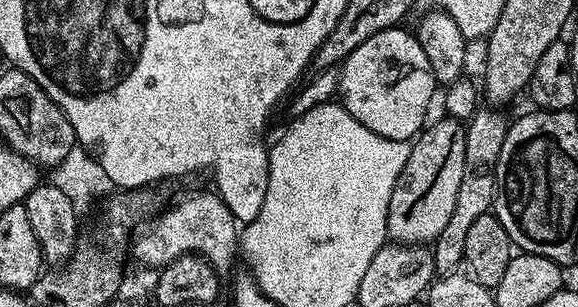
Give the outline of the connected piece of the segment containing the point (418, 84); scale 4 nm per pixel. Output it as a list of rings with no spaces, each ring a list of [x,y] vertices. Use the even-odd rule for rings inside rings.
[[[397,25],[374,33],[374,37],[362,41],[362,45],[344,59],[338,71],[338,99],[354,121],[362,121],[362,125],[378,133],[378,137],[412,141],[426,126],[428,106],[438,84],[415,34],[402,28]]]

